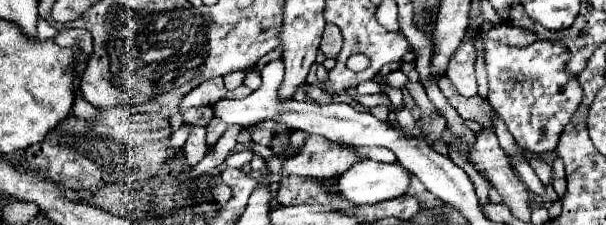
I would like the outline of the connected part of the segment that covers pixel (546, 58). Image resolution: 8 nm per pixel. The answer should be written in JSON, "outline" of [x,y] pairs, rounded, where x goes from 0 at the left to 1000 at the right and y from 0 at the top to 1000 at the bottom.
{"outline":[[[799,178],[799,276],[805,311],[805,453],[835,542],[858,676],[914,676],[924,596],[960,462],[960,391],[947,329],[934,320],[941,222],[927,187],[884,178],[875,204],[851,213],[822,178]]]}

